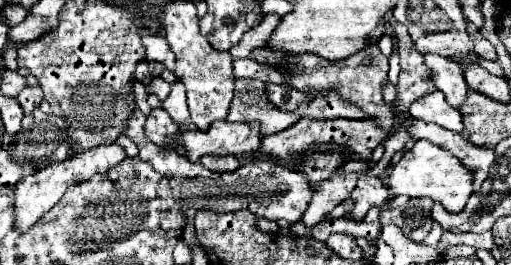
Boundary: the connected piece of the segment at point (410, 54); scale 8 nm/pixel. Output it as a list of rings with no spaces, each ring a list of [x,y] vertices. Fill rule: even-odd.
[[[390,20],[394,26],[394,34],[398,38],[398,54],[400,54],[400,80],[396,84],[398,96],[396,104],[400,112],[406,112],[414,100],[420,96],[434,92],[434,84],[428,76],[428,68],[424,66],[424,56],[412,48],[412,40],[408,36],[406,26]]]

